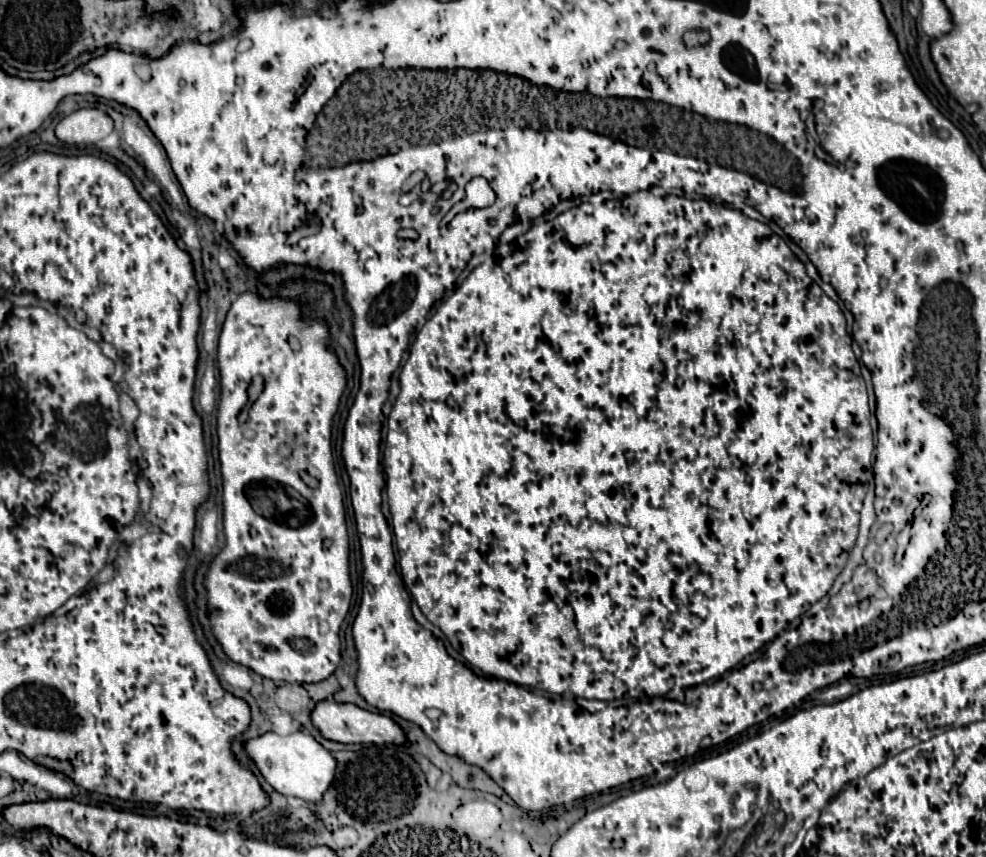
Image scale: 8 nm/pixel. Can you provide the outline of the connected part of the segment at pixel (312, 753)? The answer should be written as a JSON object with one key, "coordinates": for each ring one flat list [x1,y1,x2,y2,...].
{"coordinates":[[268,731,256,739,250,739,246,743,246,751,258,765,264,779,278,793,302,799,306,803,320,803,336,777,338,761,334,759,334,753,322,747,306,731,294,731,288,735,278,735,274,731]]}

